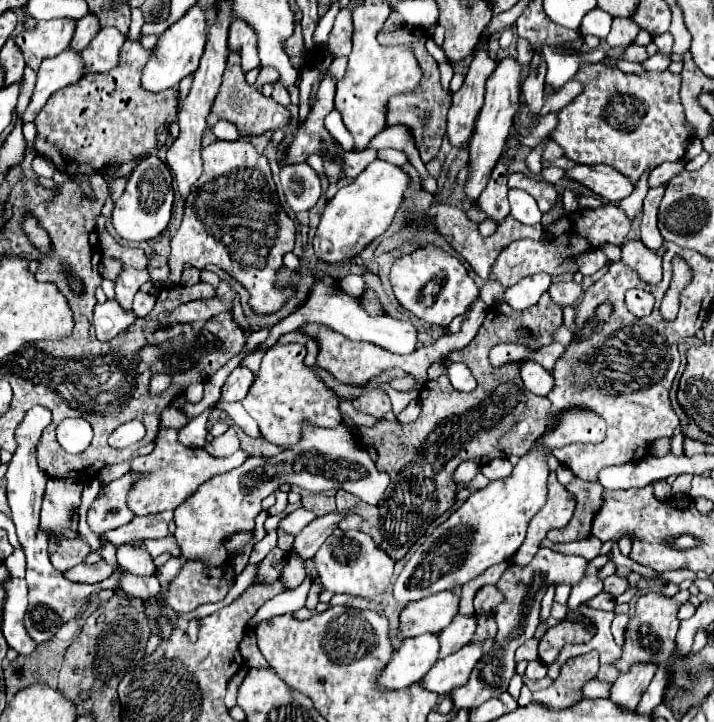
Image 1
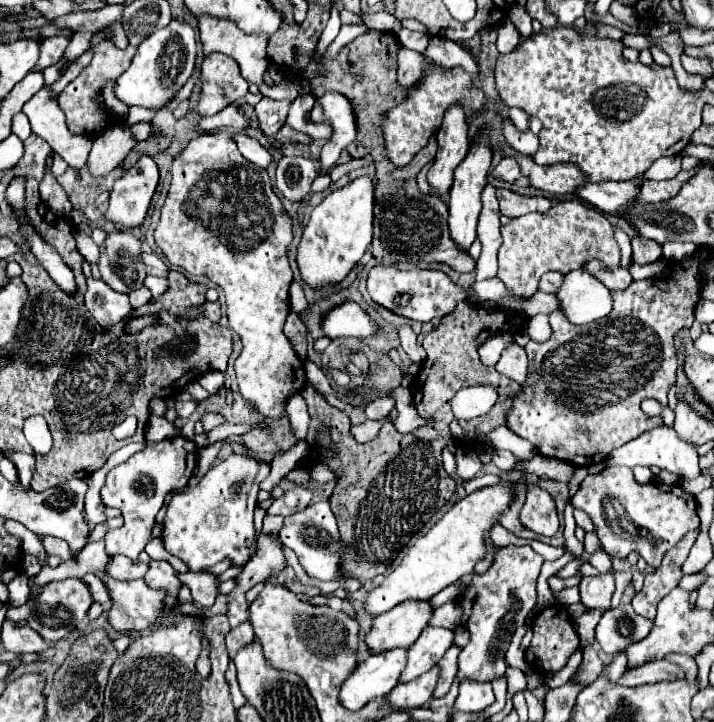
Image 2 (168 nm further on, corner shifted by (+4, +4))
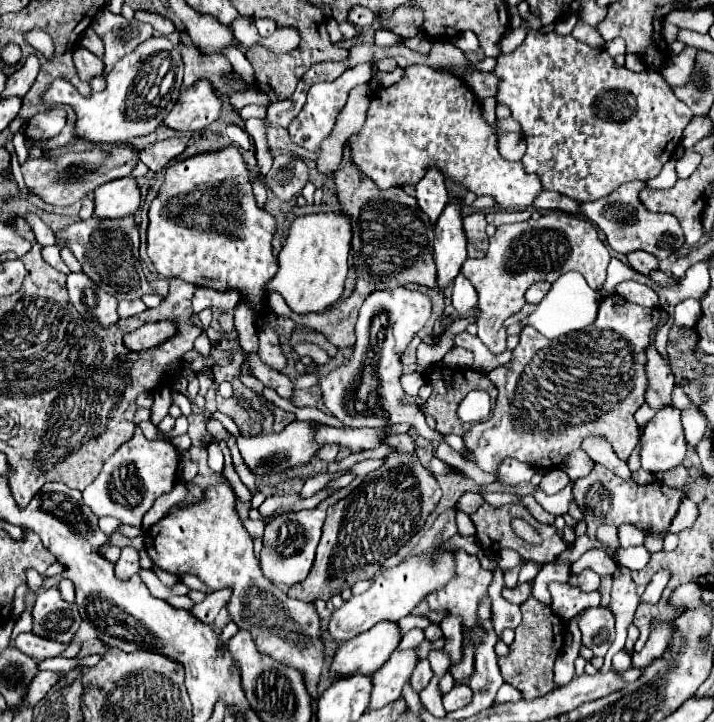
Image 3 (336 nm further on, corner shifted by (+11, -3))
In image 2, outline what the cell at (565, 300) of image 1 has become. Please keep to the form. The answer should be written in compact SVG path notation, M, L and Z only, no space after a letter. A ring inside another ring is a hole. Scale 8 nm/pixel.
M548 272L540 280L540 292L552 292L552 294L556 294L560 290L562 282L564 282L564 274L560 274L560 272Z

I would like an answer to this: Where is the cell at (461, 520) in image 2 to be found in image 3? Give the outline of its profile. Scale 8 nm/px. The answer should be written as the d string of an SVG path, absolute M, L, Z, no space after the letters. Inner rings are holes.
M431 551L429 555L415 557L401 561L397 567L391 567L383 571L379 577L375 577L373 585L361 593L353 595L341 609L335 609L335 613L329 619L327 633L335 643L349 641L357 637L359 633L371 629L379 621L399 621L401 617L409 615L411 609L427 597L427 593L441 589L449 579L453 577L453 555L451 553L441 553L441 551ZM435 561L435 563L431 563Z

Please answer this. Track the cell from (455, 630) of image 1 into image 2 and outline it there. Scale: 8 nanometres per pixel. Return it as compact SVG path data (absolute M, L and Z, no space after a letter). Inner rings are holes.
M428 626L428 630L424 630L424 634L420 634L420 638L408 648L408 666L400 682L414 680L420 674L428 672L428 668L438 664L438 660L452 644L454 644L454 630Z

